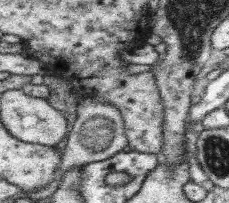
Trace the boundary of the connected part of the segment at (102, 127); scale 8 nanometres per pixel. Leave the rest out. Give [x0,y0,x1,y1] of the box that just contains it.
[56,97,128,178]

